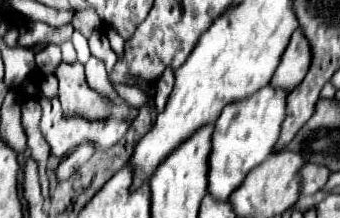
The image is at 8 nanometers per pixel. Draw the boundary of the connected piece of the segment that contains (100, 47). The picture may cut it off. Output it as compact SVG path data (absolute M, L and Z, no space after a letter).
M95 32L91 38L89 38L89 50L91 50L91 56L99 58L105 68L107 68L108 75L111 74L115 62L117 62L117 54L111 50L109 46L109 40L103 32Z

